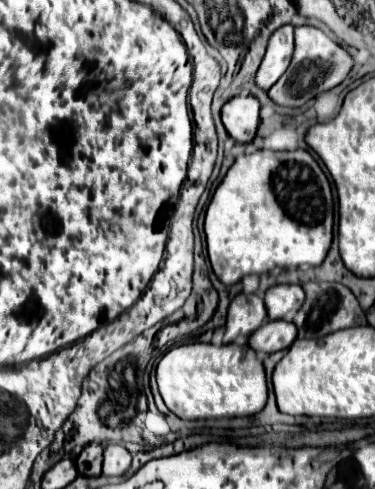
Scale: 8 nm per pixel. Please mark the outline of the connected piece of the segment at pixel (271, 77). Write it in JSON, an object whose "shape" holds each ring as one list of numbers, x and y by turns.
{"shape":[[294,26,278,28,268,42,266,56,256,72,256,86,270,90,270,86,286,72,294,52]]}

